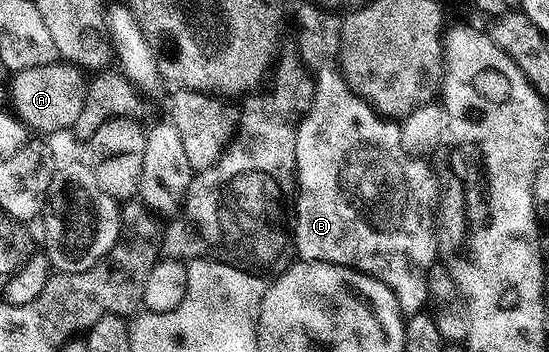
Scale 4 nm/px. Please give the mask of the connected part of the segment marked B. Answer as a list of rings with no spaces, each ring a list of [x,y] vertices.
[[[323,65],[316,70],[313,83],[313,98],[311,107],[301,118],[301,125],[297,129],[295,139],[295,163],[297,176],[295,178],[295,204],[291,209],[291,232],[296,256],[302,261],[326,261],[332,265],[342,265],[348,269],[357,269],[360,273],[371,275],[382,281],[395,295],[402,314],[422,312],[429,304],[427,291],[427,271],[435,264],[439,257],[437,247],[438,230],[433,230],[433,213],[439,209],[439,185],[437,177],[429,170],[429,161],[420,157],[413,157],[403,147],[401,142],[401,126],[396,120],[382,117],[372,105],[368,105],[346,82],[340,68],[333,65]]]

